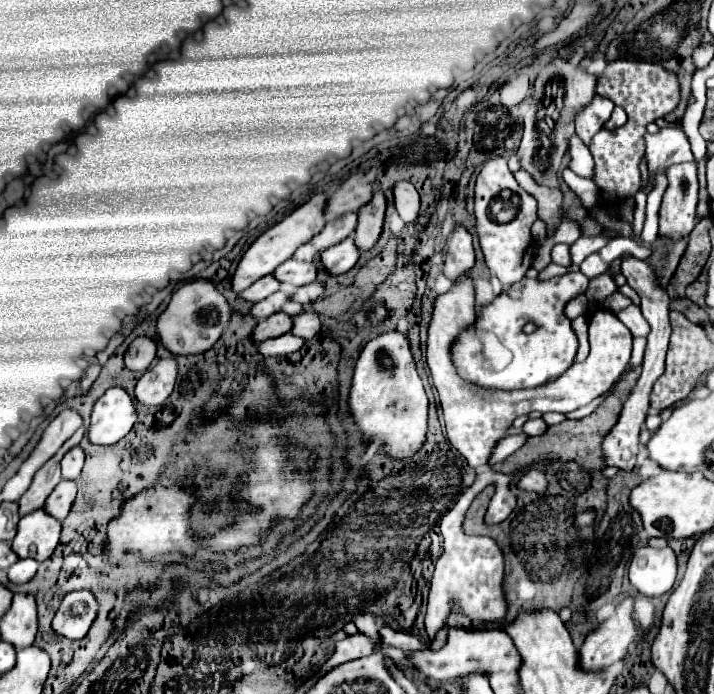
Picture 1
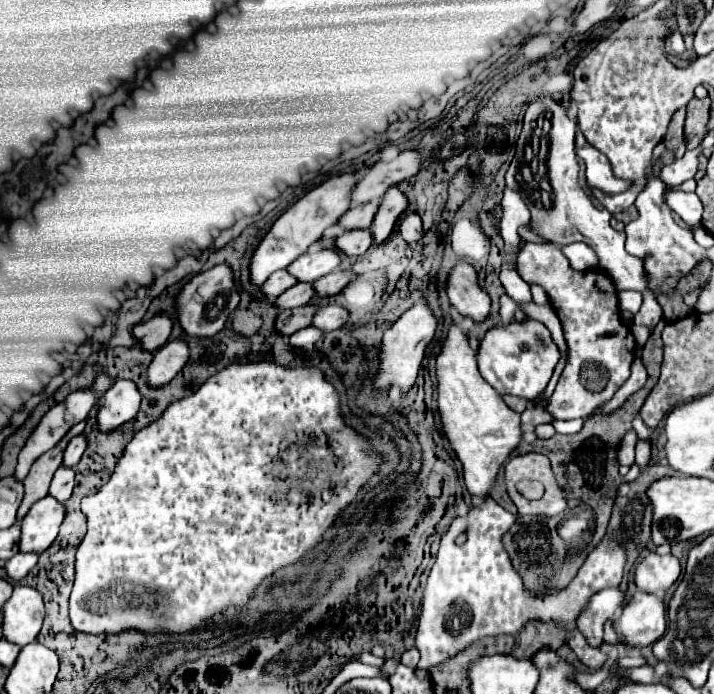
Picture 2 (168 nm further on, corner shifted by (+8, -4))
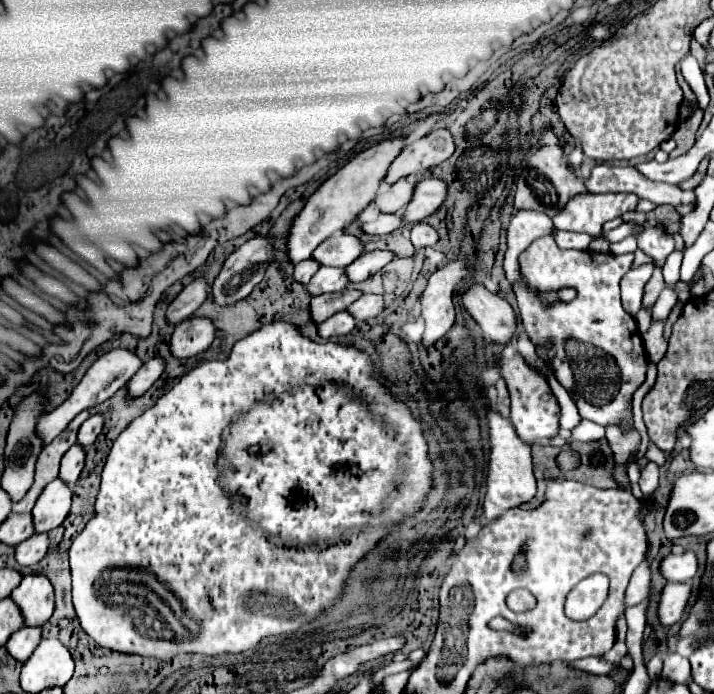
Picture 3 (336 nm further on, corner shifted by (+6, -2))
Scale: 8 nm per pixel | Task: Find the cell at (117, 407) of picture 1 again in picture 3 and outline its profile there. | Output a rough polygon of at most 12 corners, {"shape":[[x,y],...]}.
{"shape":[[155,357],[129,379],[131,399],[145,395],[163,373],[165,361]]}

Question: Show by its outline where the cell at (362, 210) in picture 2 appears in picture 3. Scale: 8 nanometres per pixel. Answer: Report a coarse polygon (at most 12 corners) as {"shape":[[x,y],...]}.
{"shape":[[399,181],[381,187],[375,201],[381,213],[401,213],[409,203]]}

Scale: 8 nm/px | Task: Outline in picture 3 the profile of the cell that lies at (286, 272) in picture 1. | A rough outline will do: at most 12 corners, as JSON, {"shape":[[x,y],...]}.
{"shape":[[335,233],[313,251],[323,267],[347,267],[361,253],[357,237]]}

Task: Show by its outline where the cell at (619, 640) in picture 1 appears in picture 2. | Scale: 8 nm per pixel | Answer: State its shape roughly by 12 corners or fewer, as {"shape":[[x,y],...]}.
{"shape":[[637,591],[615,617],[621,645],[647,647],[667,631],[665,601]]}

